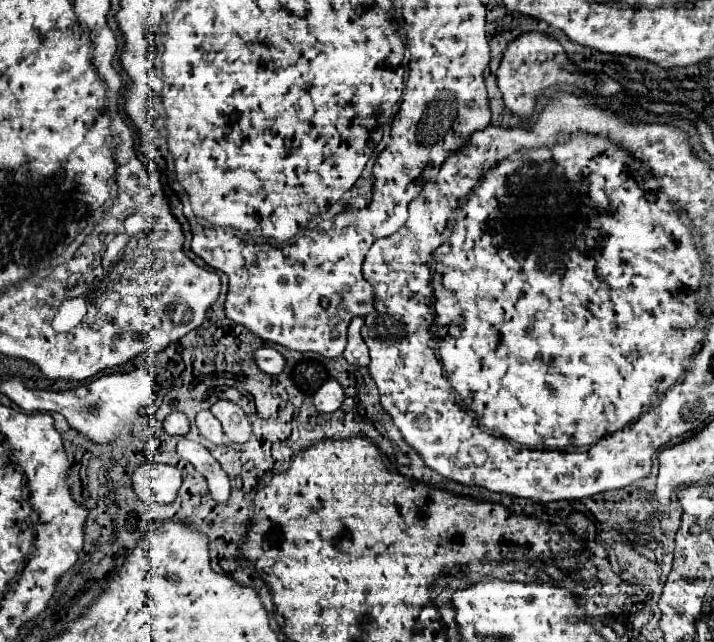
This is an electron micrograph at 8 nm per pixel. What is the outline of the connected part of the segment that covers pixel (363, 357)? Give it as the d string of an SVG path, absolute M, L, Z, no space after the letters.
M353 317L347 329L347 347L343 351L343 357L351 365L367 365L369 361L369 349L361 337L361 327L363 327L363 317Z

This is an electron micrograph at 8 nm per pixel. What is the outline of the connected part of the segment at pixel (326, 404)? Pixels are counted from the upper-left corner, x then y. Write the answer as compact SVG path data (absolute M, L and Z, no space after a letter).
M329 379L327 383L323 383L317 393L313 395L313 403L317 407L317 411L321 413L333 413L341 407L345 395L343 395L343 389L341 385L335 381L335 379Z

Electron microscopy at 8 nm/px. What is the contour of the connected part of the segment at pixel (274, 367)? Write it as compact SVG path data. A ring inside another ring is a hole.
M261 347L253 353L253 357L255 357L255 365L267 375L279 375L285 367L283 355L273 347Z

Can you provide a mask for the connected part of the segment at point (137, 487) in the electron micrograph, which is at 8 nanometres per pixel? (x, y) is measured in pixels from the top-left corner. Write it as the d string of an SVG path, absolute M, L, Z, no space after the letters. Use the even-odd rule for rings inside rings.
M143 463L131 477L133 481L133 491L137 497L151 505L169 505L177 499L179 487L183 483L181 471L173 465L163 465L163 463Z

